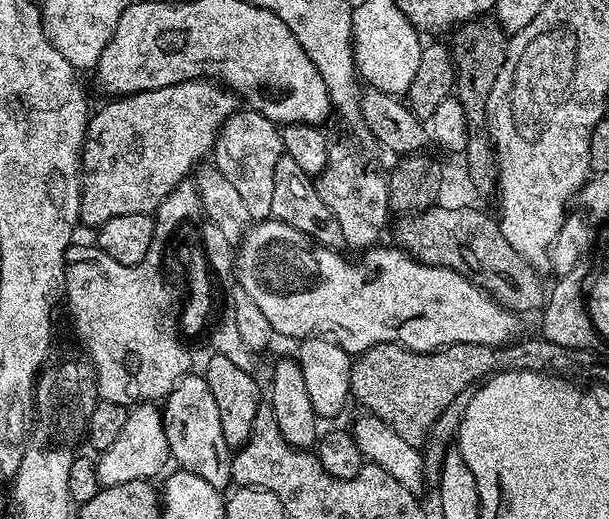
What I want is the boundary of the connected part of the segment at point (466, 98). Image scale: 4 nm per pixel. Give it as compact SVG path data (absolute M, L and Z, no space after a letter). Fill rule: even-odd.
M493 16L470 18L460 23L452 34L451 53L453 67L457 70L455 96L463 104L463 112L470 124L477 124L485 117L485 101L495 84L495 76L499 76L499 68L503 68L507 35L502 30L501 23Z

